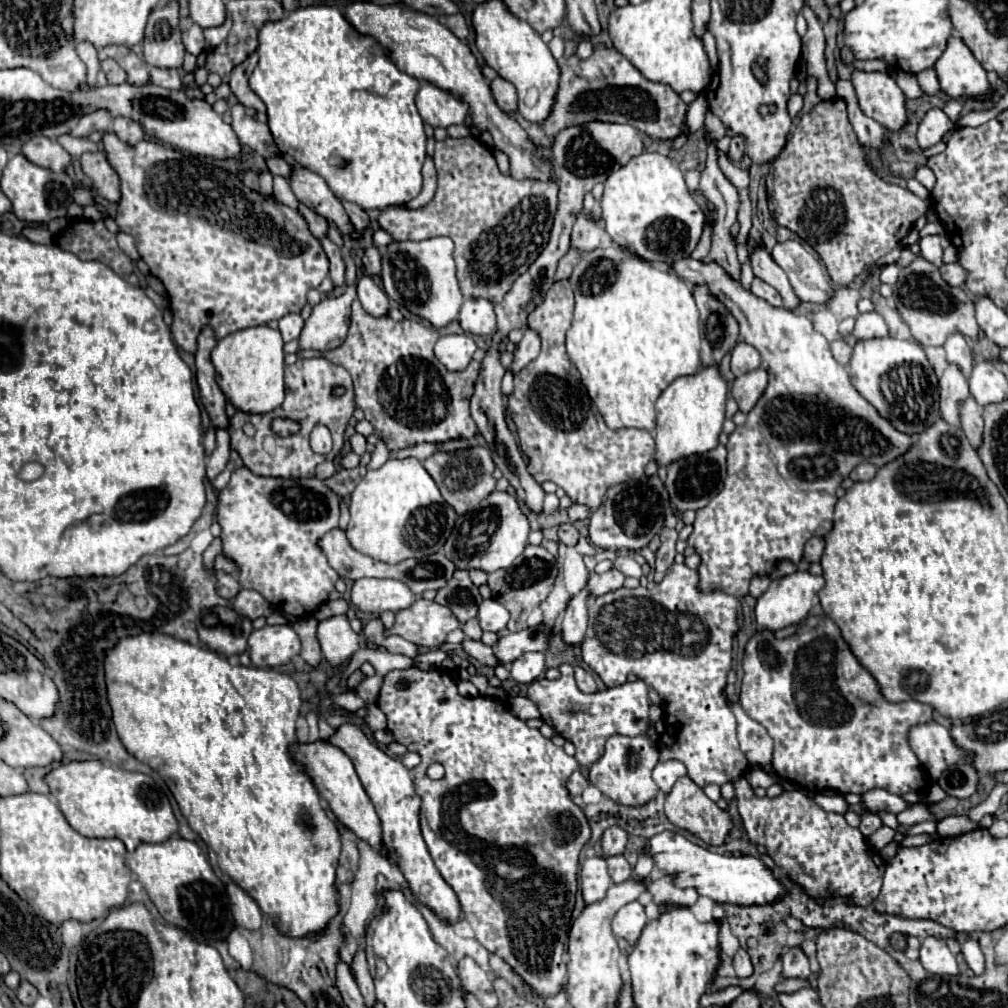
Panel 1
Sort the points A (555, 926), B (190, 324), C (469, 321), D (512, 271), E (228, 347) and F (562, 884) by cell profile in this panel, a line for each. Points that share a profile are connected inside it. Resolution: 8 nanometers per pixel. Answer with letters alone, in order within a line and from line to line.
A F
B
C
D
E

